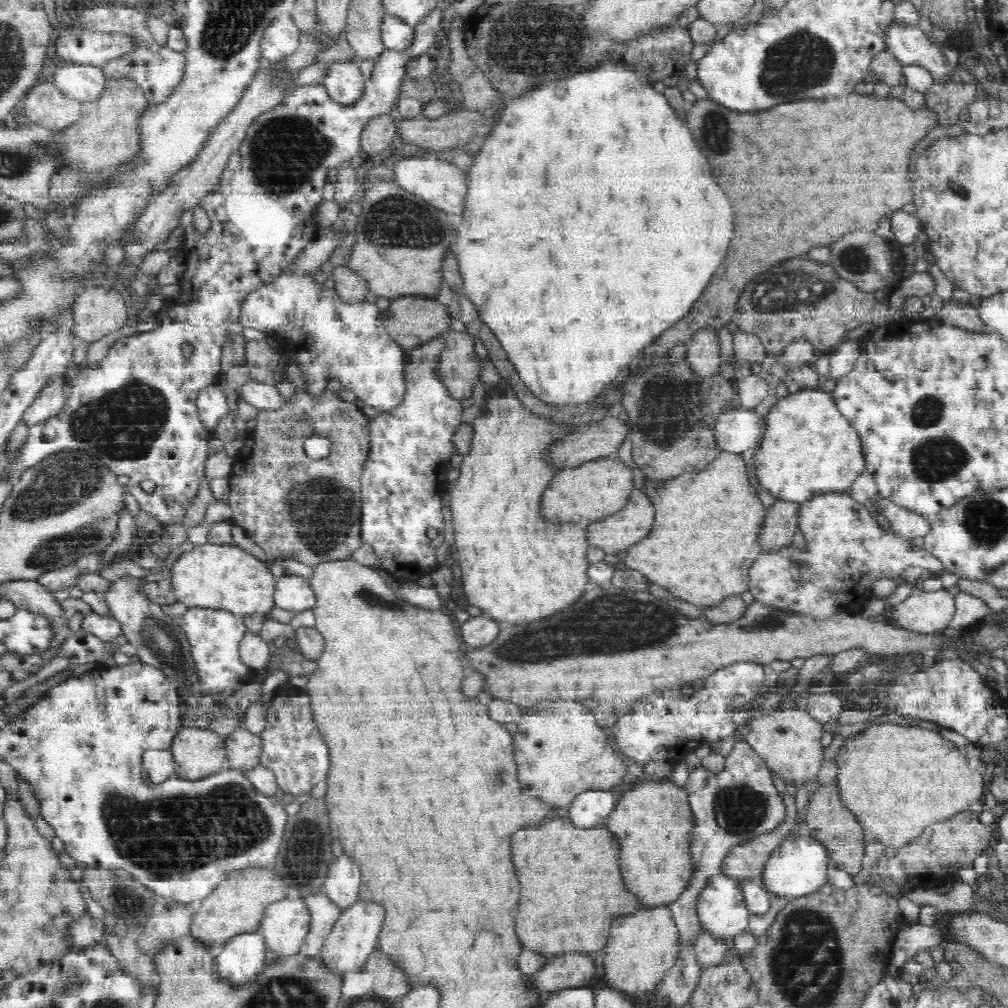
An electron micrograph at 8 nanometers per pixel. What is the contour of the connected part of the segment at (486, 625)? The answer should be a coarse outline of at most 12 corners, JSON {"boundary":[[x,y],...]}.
{"boundary":[[484,613],[458,626],[462,644],[474,648],[498,636],[496,621]]}

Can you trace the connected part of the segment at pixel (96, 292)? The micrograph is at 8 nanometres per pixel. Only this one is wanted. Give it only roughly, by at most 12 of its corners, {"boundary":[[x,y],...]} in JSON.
{"boundary":[[115,287],[79,289],[78,339],[95,341],[128,322]]}

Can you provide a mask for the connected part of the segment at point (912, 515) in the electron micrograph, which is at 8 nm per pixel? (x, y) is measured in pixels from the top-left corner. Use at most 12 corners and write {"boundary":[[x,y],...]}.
{"boundary":[[878,496],[882,518],[894,533],[924,537],[931,517]]}

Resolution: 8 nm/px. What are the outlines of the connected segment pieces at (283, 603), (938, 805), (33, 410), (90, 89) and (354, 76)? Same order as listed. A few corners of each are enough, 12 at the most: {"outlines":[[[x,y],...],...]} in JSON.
{"outlines":[[[286,573],[276,584],[275,606],[313,610],[308,580]],[[870,725],[835,760],[868,841],[896,850],[983,796],[940,732]],[[67,367],[52,374],[22,412],[24,426],[62,410],[69,395]],[[59,63],[56,87],[80,102],[105,90],[104,68]],[[338,63],[324,85],[342,105],[358,103],[368,81],[356,63]]]}

